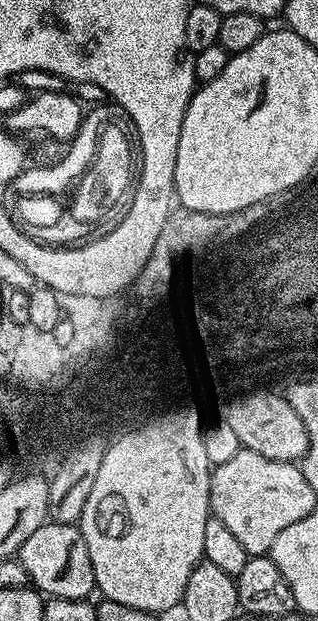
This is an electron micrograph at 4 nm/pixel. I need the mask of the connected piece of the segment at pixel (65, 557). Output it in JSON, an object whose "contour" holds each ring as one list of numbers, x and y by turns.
{"contour":[[41,524,36,534,30,535,28,542,24,542,16,558,24,566,27,581,47,597,56,600,86,600,89,592,95,591,88,546,84,546,81,528,73,524]]}

